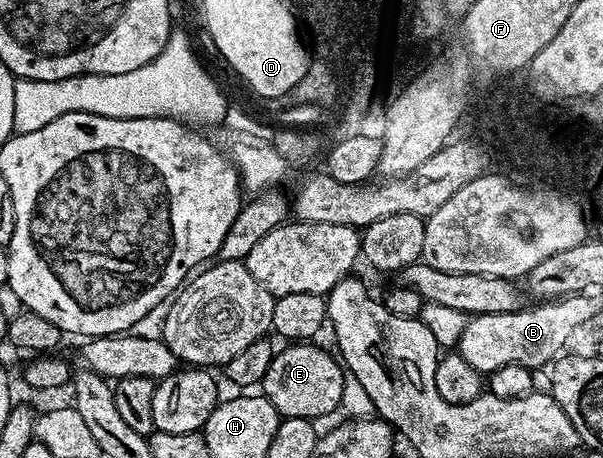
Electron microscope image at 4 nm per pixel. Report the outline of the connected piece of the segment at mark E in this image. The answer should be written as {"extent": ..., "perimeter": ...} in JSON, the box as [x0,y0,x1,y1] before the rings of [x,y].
{"extent":[262,342,346,422],"perimeter":[[[292,342],[280,348],[266,370],[262,395],[269,400],[281,417],[306,418],[313,422],[340,408],[346,369],[331,351],[319,348],[316,342]]]}

